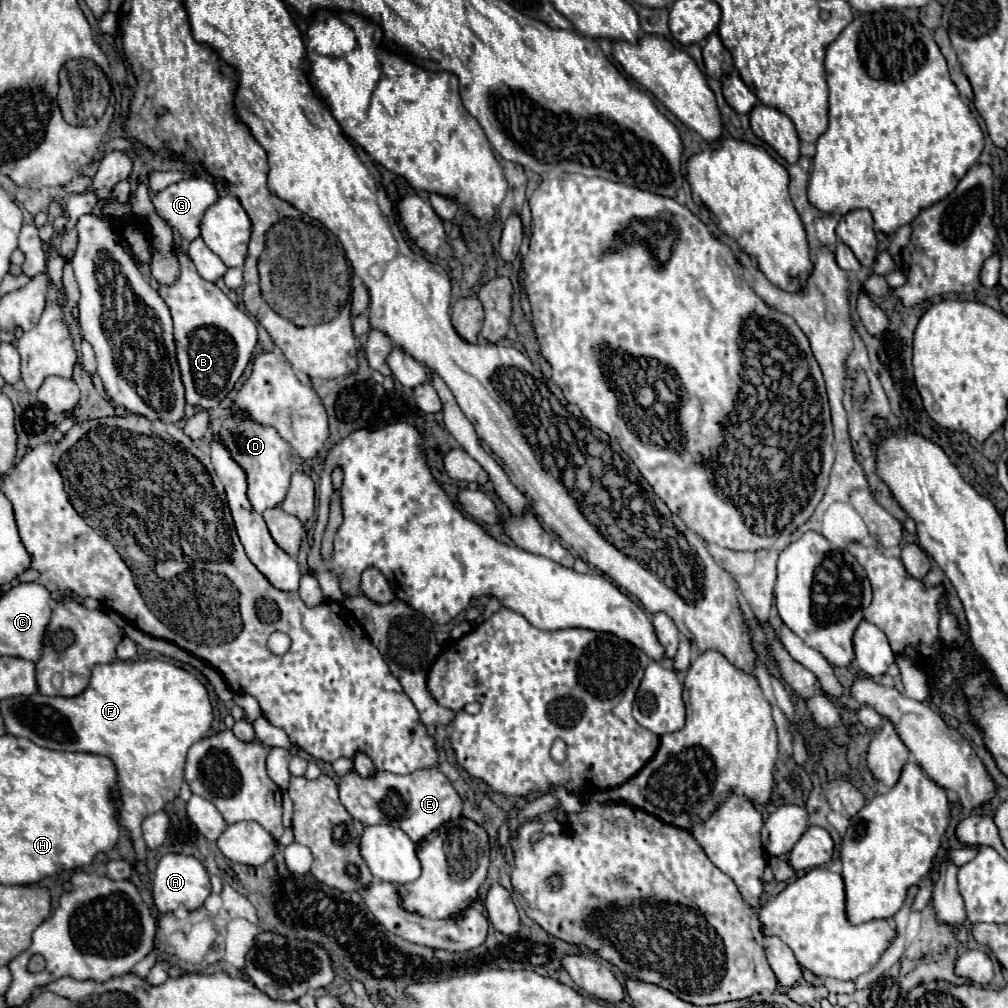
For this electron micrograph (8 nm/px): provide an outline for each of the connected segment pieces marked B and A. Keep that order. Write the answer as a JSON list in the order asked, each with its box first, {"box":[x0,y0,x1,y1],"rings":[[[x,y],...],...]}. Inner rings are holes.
[{"box":[159,250,257,408],"rings":[[[177,250],[181,276],[173,286],[159,286],[159,294],[171,308],[175,324],[177,360],[185,384],[187,404],[197,408],[215,408],[241,378],[257,346],[257,326],[241,312],[213,282],[203,280],[187,254]],[[205,328],[215,328],[217,336],[199,334]]]},{"box":[153,854,211,914],"rings":[[[165,854],[155,870],[153,878],[153,900],[155,906],[161,914],[165,912],[175,912],[177,908],[185,908],[189,912],[203,908],[205,900],[211,894],[211,882],[209,882],[209,872],[199,862],[195,856],[185,856],[185,854]]]}]

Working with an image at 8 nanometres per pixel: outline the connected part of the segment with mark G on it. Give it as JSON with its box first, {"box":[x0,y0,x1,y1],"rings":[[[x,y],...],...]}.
{"box":[151,178,217,242],"rings":[[[205,178],[181,180],[151,198],[155,212],[189,242],[199,236],[201,216],[215,200],[217,190]]]}

